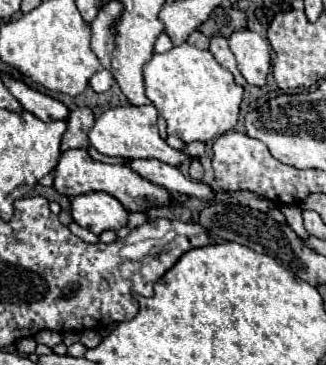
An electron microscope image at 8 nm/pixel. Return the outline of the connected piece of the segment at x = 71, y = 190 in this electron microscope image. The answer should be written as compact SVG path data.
M69 149L69 151L61 153L61 159L55 167L53 187L57 193L67 195L67 197L75 197L81 193L91 193L91 191L105 191L105 193L117 197L129 211L149 211L151 207L161 207L161 205L171 203L171 195L167 189L161 189L161 187L145 181L143 177L139 177L125 165L99 163L99 161L91 159L85 149Z

